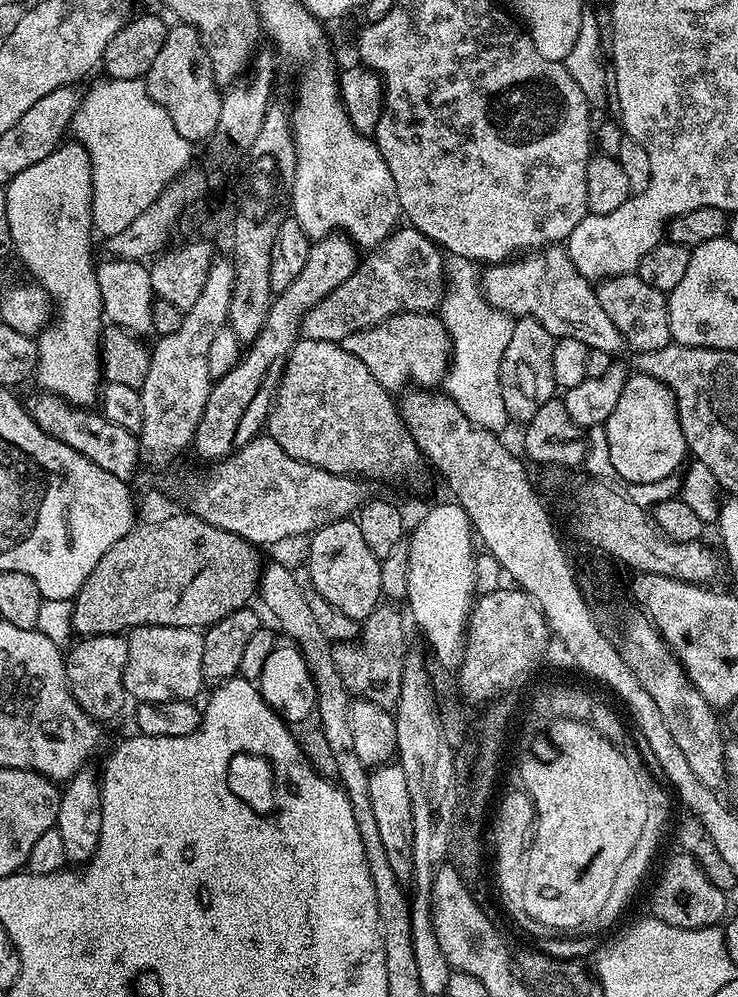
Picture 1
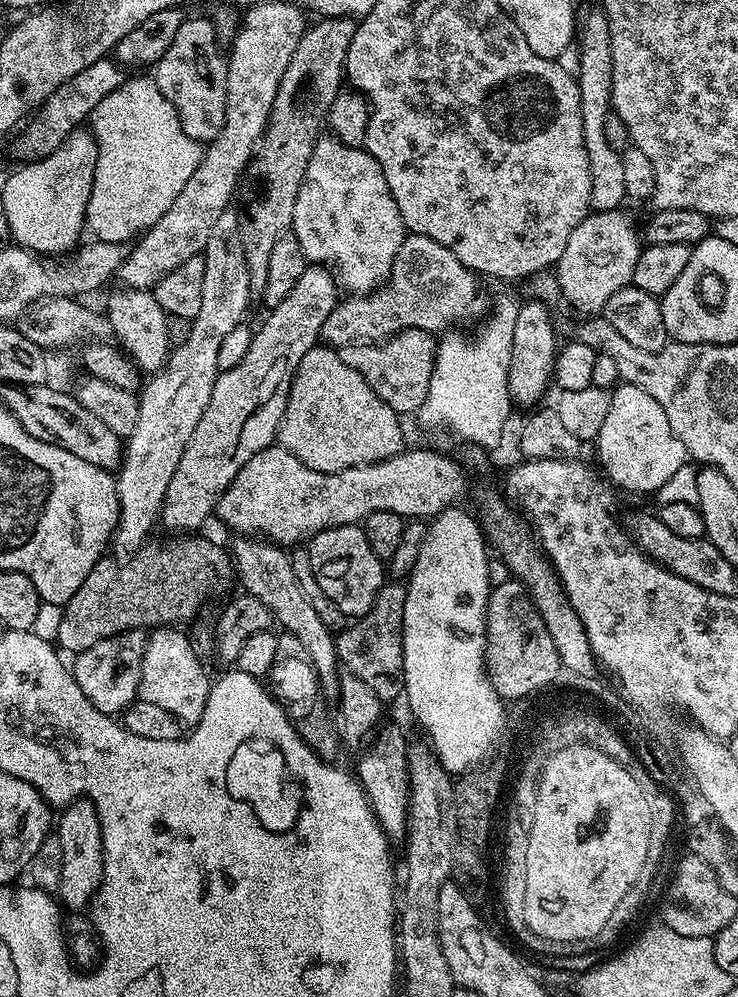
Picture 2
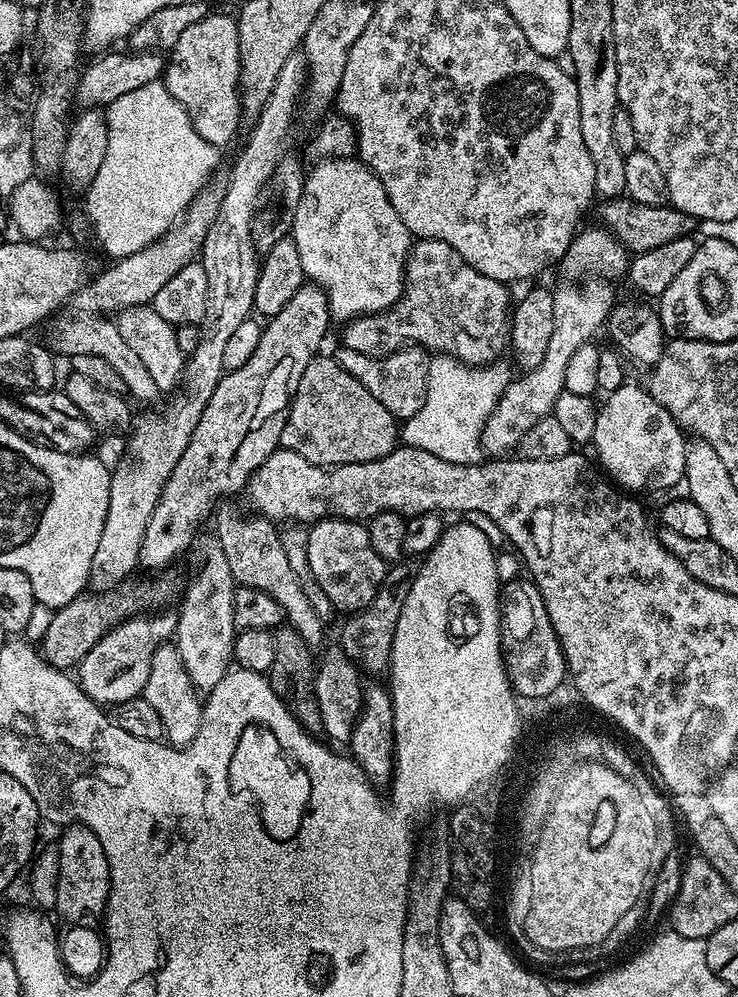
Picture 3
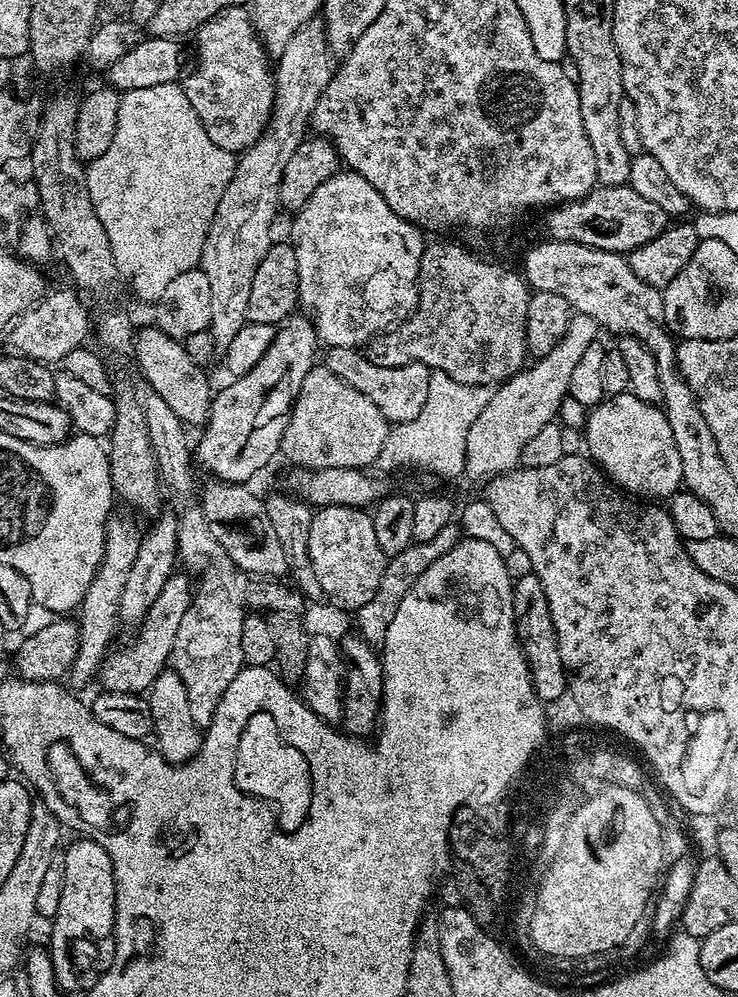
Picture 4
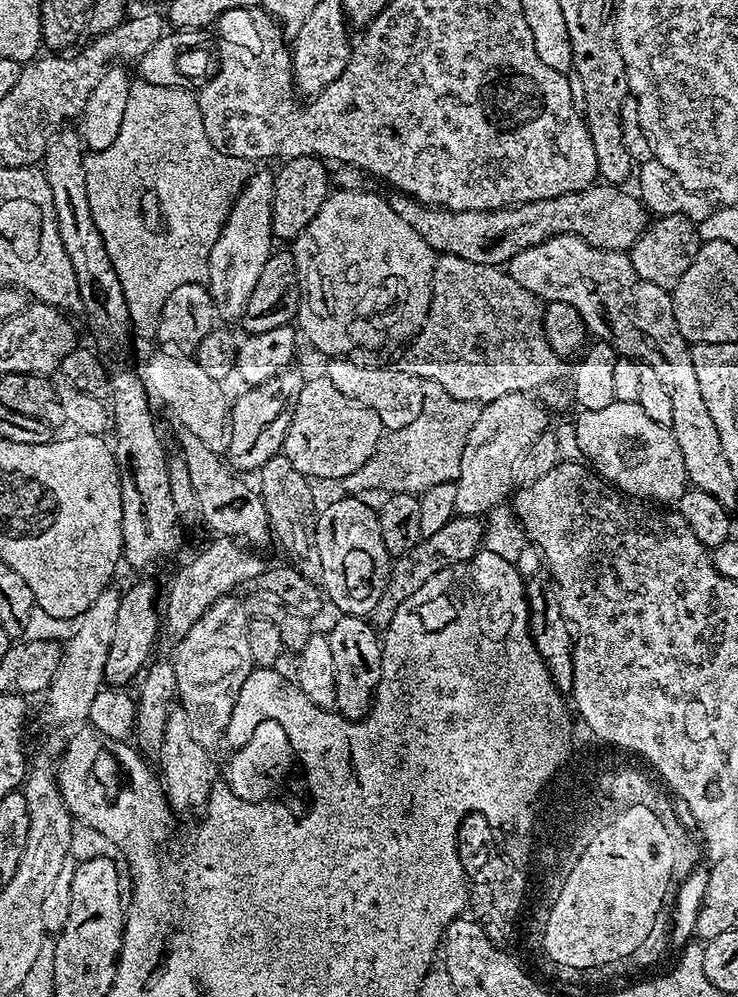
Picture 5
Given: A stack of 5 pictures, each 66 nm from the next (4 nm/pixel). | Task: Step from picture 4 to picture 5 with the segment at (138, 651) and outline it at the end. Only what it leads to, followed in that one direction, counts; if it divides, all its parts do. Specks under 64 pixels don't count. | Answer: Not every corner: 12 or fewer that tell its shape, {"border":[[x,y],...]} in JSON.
{"border":[[213,539],[168,584],[162,624],[189,628],[218,596],[259,581],[265,561]]}

